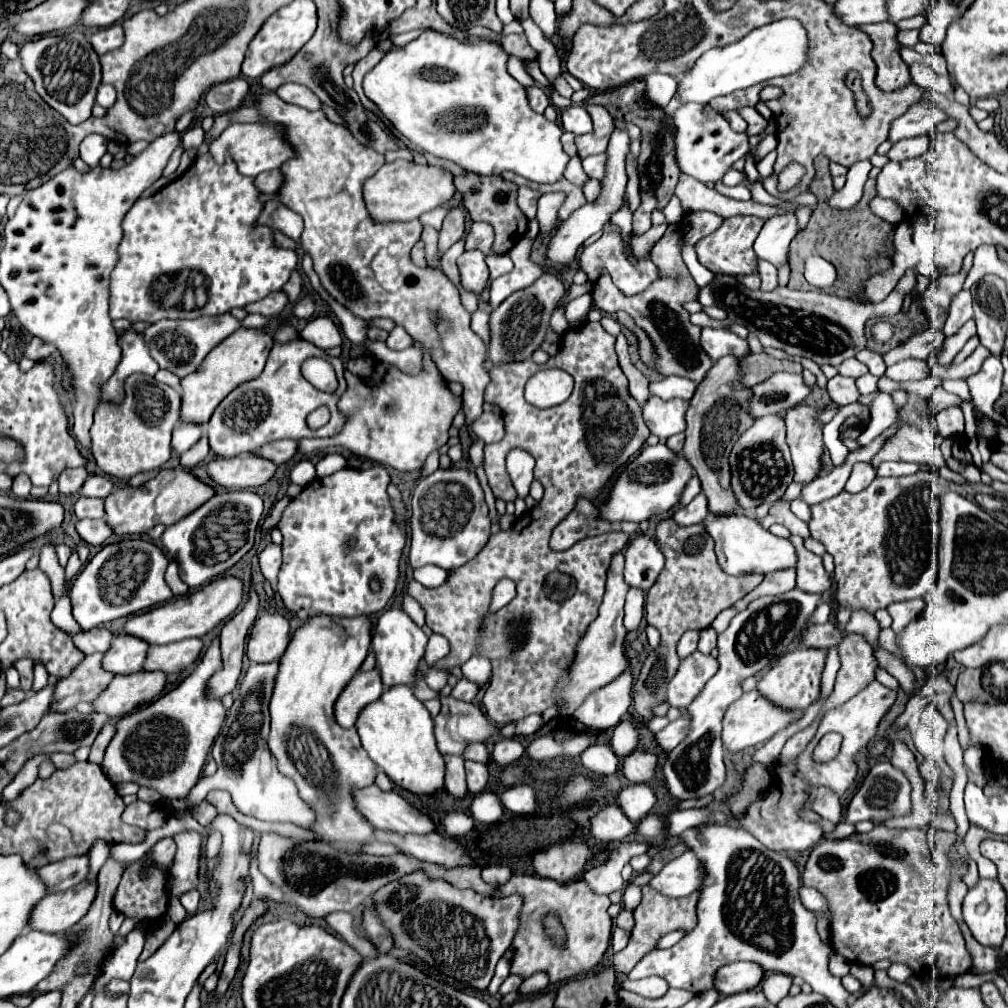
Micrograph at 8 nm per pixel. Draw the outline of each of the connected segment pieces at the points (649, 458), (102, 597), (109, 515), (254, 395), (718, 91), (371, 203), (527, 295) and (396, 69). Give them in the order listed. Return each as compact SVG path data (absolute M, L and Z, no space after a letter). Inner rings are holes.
M657 443L655 447L643 447L641 453L629 459L629 463L621 469L607 499L599 505L599 519L611 523L613 521L641 523L643 519L667 513L679 503L681 491L687 485L689 477L691 465L685 461L683 455L673 455L663 443Z
M125 539L105 545L81 571L71 589L73 617L81 629L91 629L99 623L107 623L131 613L149 609L173 597L169 585L163 579L167 569L167 557L163 551L143 539Z
M161 469L159 475L139 487L115 489L105 501L105 523L113 529L115 535L135 535L145 533L157 523L173 525L181 517L189 515L193 509L201 507L213 497L213 489L201 483L185 469Z
M305 339L275 343L271 353L269 353L269 359L267 359L263 373L257 379L245 381L237 389L233 389L215 409L213 417L209 419L209 445L211 445L211 449L215 451L217 457L237 457L237 455L251 453L253 449L257 449L265 443L277 441L277 439L331 437L333 433L339 433L343 423L345 423L345 417L337 411L337 401L347 387L343 373L345 373L345 367L343 367L343 361L339 357L329 357L323 349L315 347L313 343L309 343ZM309 357L321 357L335 367L335 373L339 379L335 393L323 393L323 391L315 389L301 375L301 365ZM319 405L329 405L331 419L321 429L313 431L307 427L305 419Z
M779 19L775 23L753 29L741 41L725 47L715 47L703 53L695 65L681 75L677 81L675 97L681 103L709 103L713 97L729 95L737 89L751 87L761 81L769 81L779 75L789 75L801 69L807 57L807 33L797 19Z
M403 159L385 163L373 177L369 177L363 183L363 199L375 223L419 219L419 215L449 203L453 193L455 193L455 185L449 171L433 165L417 165L413 161L409 163Z
M541 275L531 287L521 289L509 295L493 313L491 313L491 347L489 357L493 365L501 361L525 361L535 349L545 341L549 329L551 313L561 305L565 297L565 287L555 275Z
M427 31L423 33L419 39L411 41L409 45L405 47L397 47L393 51L389 51L373 71L369 71L363 79L363 89L367 93L367 97L377 103L377 107L383 111L383 115L395 125L395 129L399 133L403 133L413 145L417 145L421 151L425 153L431 153L433 157L439 157L439 159L449 159L457 165L461 165L465 171L471 171L471 173L477 173L477 175L499 175L501 171L513 171L529 181L535 181L535 183L555 183L563 177L565 173L565 167L569 163L569 155L563 151L561 147L561 129L557 123L551 123L547 121L543 115L535 113L531 107L529 107L529 101L527 101L527 95L525 95L525 89L521 87L519 81L515 81L509 73L507 73L507 53L503 51L501 45L493 43L493 41L475 41L475 43L461 43L461 41L455 41L443 33L437 33L437 31Z

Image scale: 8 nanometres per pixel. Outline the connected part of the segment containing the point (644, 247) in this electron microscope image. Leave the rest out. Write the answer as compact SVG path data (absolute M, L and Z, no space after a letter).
M669 223L651 225L651 229L645 231L645 233L641 233L641 235L635 235L635 233L631 231L631 247L633 247L635 255L639 255L639 257L647 255L647 253L653 249L653 245L663 237L663 233L667 231L667 227L669 227Z

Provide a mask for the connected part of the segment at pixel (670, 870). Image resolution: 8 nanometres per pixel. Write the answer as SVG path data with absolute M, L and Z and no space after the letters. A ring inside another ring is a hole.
M685 851L677 859L665 863L665 867L647 885L665 897L681 899L697 891L699 883L701 883L701 861L697 861L693 853Z

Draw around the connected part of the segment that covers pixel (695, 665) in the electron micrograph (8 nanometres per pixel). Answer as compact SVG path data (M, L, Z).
M699 651L687 655L681 661L675 677L669 681L667 687L669 705L685 709L689 701L693 701L693 697L697 697L697 693L705 687L705 683L717 673L717 669L719 663L711 655L703 655Z

